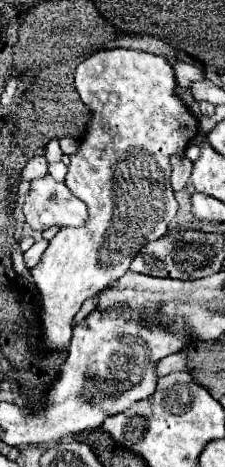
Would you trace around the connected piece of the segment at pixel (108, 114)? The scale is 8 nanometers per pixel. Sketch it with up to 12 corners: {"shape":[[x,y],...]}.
{"shape":[[160,55],[76,67],[92,109],[66,185],[88,207],[32,269],[42,345],[176,217],[198,119]]}

